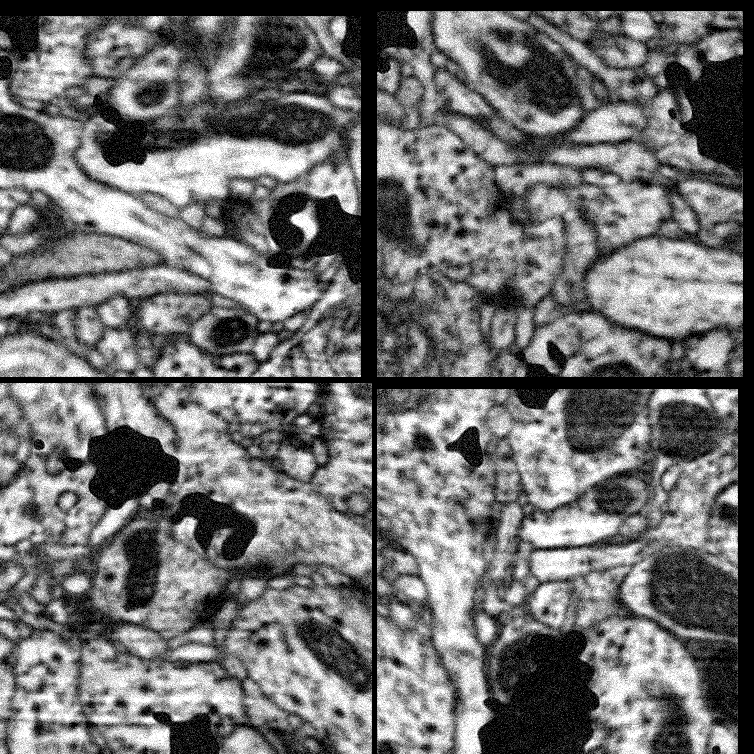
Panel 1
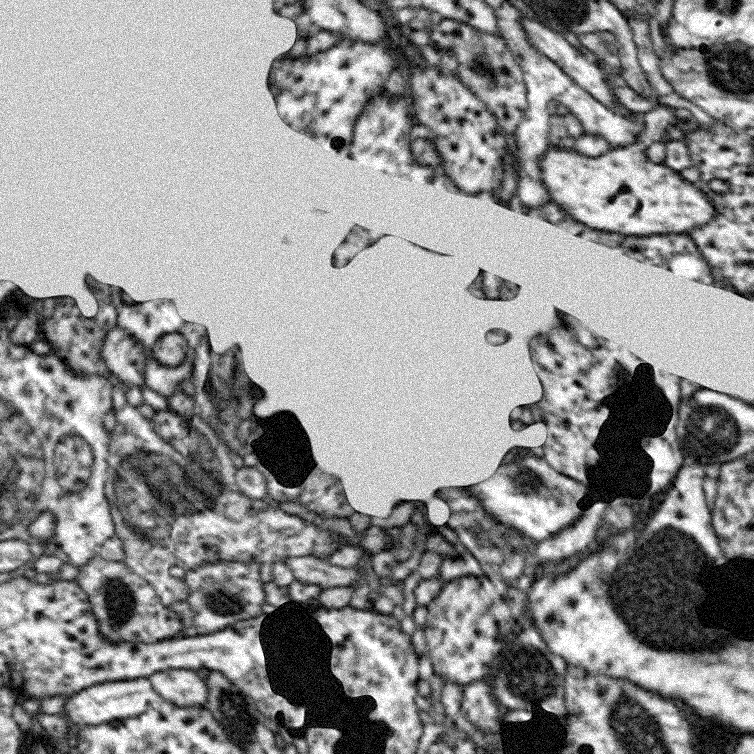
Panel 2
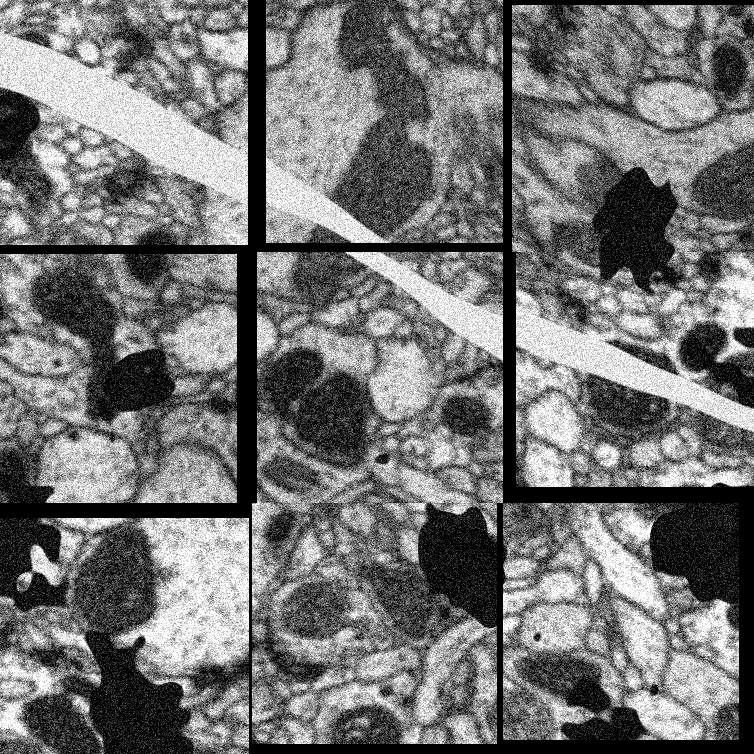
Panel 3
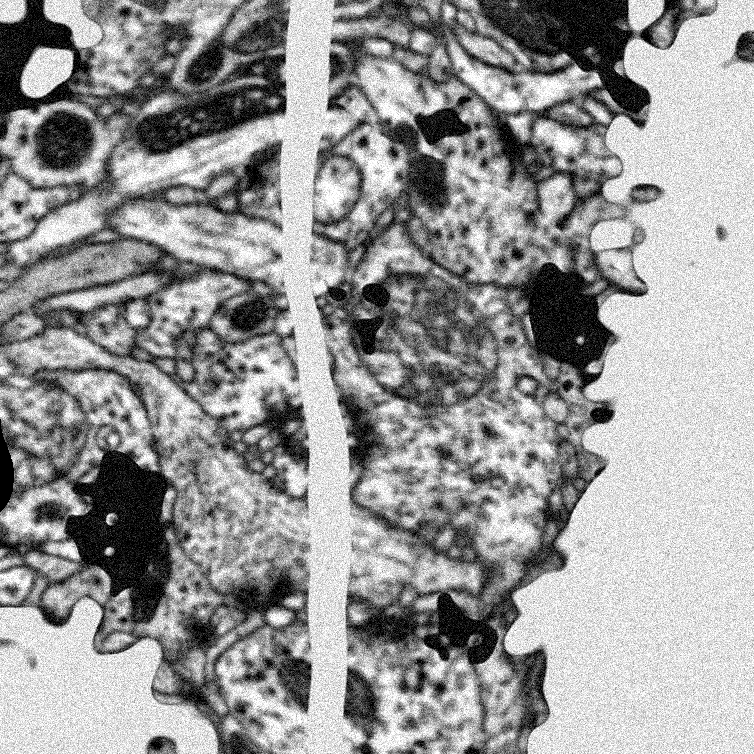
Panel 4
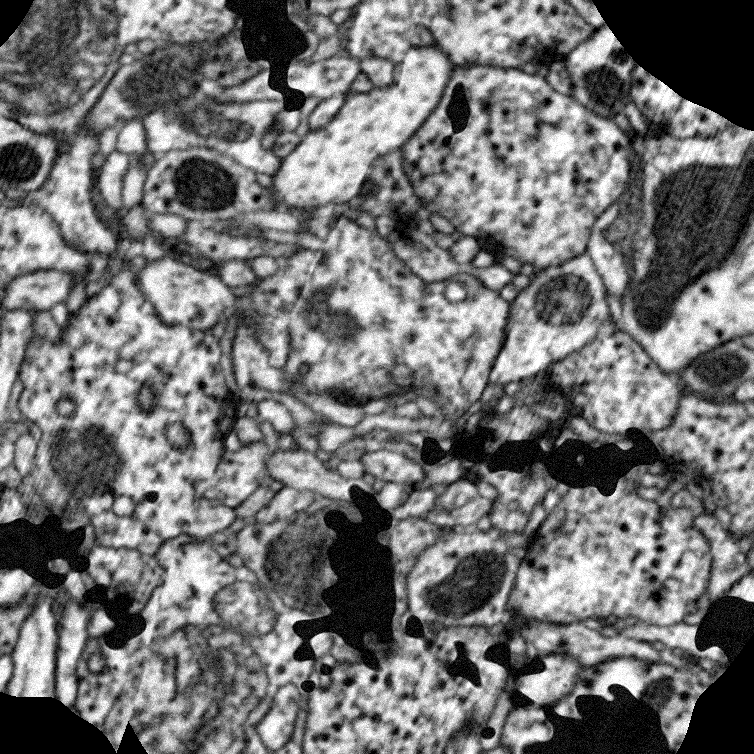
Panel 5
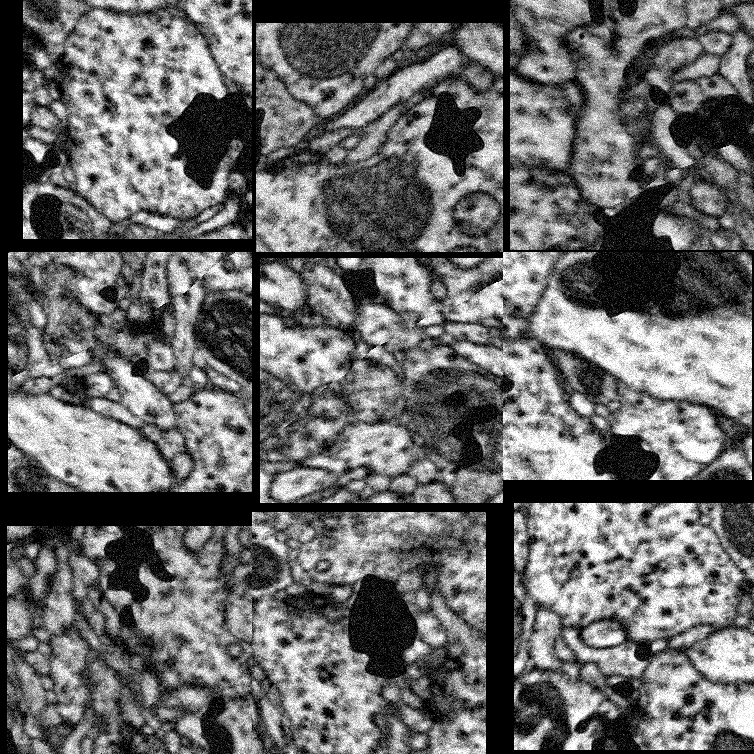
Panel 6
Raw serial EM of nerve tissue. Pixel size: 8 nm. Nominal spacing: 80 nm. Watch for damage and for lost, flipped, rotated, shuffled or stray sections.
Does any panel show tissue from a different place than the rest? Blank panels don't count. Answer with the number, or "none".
3

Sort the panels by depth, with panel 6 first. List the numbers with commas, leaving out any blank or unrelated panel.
6, 5, 2, 4, 1

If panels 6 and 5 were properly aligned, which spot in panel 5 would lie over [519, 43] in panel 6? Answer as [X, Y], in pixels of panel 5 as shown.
[46, 285]

